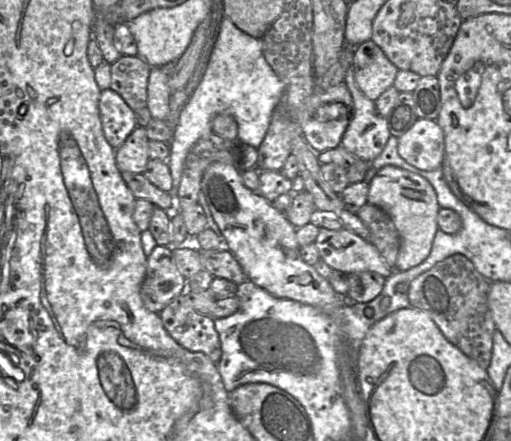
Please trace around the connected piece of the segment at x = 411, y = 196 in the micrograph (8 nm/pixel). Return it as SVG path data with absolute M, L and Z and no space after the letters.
M386 165L379 169L369 183L367 202L384 210L393 220L401 238L396 267L407 271L427 259L438 231L440 206L433 186L423 177L407 170Z

